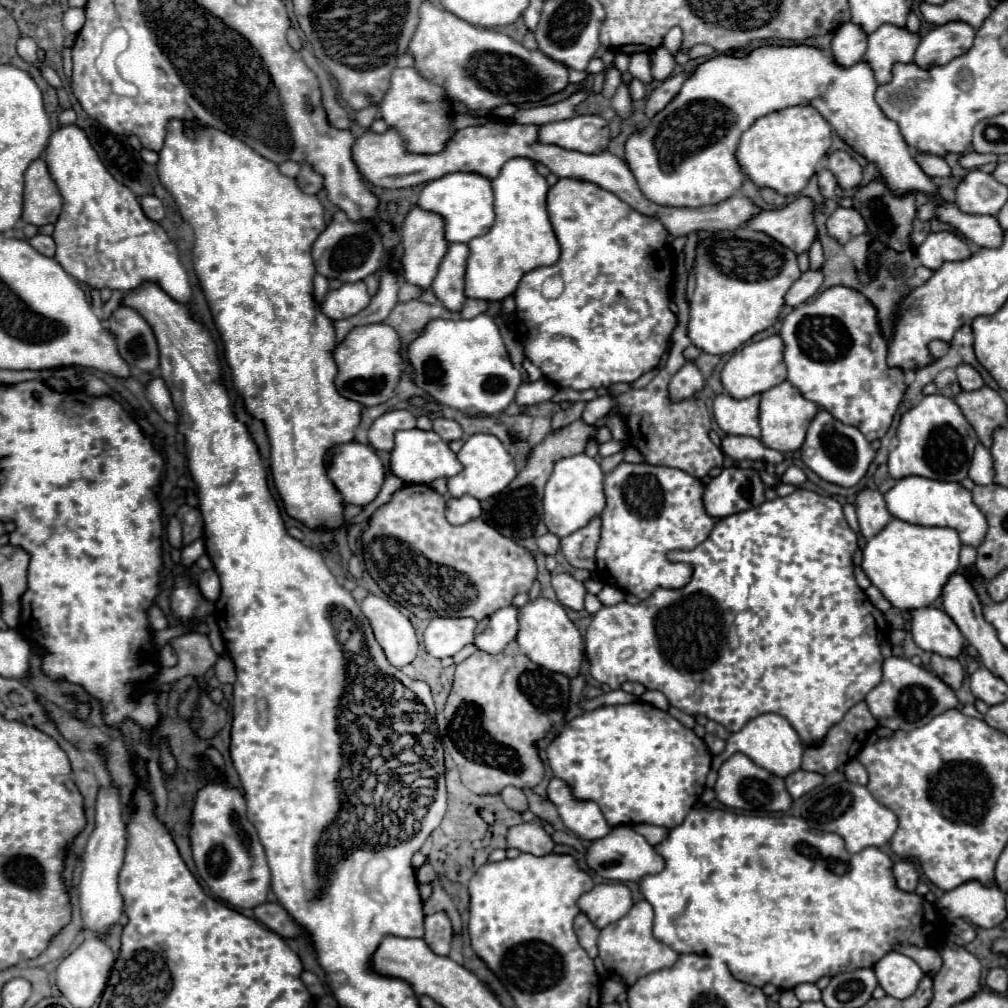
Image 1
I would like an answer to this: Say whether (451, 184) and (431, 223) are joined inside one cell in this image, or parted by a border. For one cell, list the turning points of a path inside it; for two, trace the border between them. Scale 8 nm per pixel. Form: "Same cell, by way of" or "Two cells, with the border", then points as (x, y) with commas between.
Two cells, with the border (416, 205), (421, 210), (425, 210), (425, 212), (432, 212), (441, 216), (444, 222), (445, 240), (449, 244)

